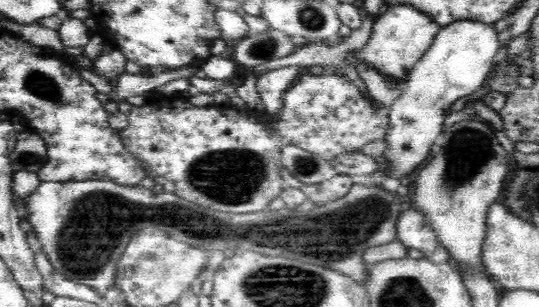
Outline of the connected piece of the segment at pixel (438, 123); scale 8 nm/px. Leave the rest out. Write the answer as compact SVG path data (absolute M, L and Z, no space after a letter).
M459 20L438 27L431 47L421 56L406 78L406 85L389 108L386 158L394 164L394 176L406 176L428 158L432 144L444 129L448 109L459 98L480 89L492 70L494 56L500 50L500 39L493 24Z

